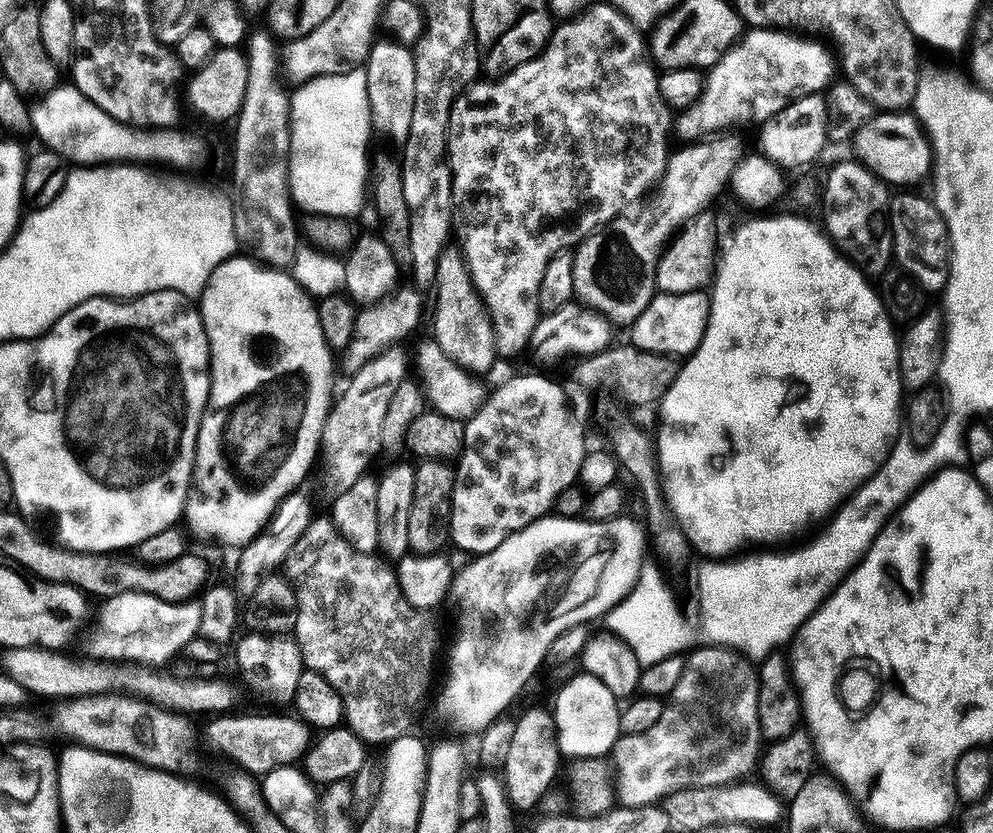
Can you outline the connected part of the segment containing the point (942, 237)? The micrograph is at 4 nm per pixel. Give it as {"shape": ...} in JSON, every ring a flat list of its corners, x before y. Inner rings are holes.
{"shape":[[900,190,900,192,891,197,888,202,888,221,892,227,892,254,895,263,901,264,905,268,907,275,921,289,924,288,928,292,939,293,948,282,948,258,949,258,949,242,947,224,943,215,936,209,933,201,926,195,919,196,916,190]]}

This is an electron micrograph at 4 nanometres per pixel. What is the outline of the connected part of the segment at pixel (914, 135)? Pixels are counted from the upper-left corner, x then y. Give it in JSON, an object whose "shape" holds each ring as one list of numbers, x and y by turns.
{"shape":[[884,110,873,120,865,119,856,129,855,159,868,167,875,176,890,186,916,186,919,180,929,179,934,168,932,145,919,120,908,110]]}

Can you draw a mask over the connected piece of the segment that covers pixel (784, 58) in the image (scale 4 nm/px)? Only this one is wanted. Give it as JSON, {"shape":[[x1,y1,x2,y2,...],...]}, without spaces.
{"shape":[[752,28,751,30,745,31,739,43,729,48,725,56,715,65,713,68,707,69,706,79,704,82,704,92,700,95,699,99,695,101,688,109,681,111,674,120,674,132,678,137,681,136,681,141,684,142,695,142,703,137,713,135,717,132,722,132,731,129,732,124,744,124,747,120,752,120,757,116,757,121,763,122,769,120,774,114,778,114,778,110,782,110,791,100,797,100,803,96,815,95,816,91,820,88,820,44,816,38,805,38,800,34,793,34,788,30,777,30,775,28]]}

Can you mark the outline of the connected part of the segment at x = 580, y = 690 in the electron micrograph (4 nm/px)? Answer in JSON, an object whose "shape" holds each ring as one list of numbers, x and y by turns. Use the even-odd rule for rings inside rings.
{"shape":[[581,671,580,676,572,676,560,688,556,696,556,708,551,709,552,723,556,746,561,757,572,756,571,758,585,758,588,756,607,757,616,744,617,738,622,735,620,730,620,709,618,698,598,682,590,673]]}

